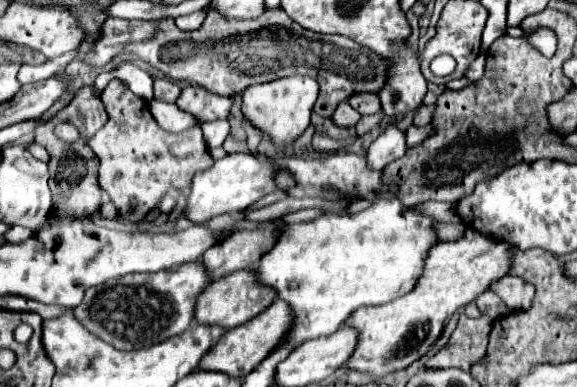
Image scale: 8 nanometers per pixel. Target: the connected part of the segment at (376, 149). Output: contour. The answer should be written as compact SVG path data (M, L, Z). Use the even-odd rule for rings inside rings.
M398 128L384 130L368 148L368 162L372 168L382 170L386 164L402 158L406 152L406 134Z

